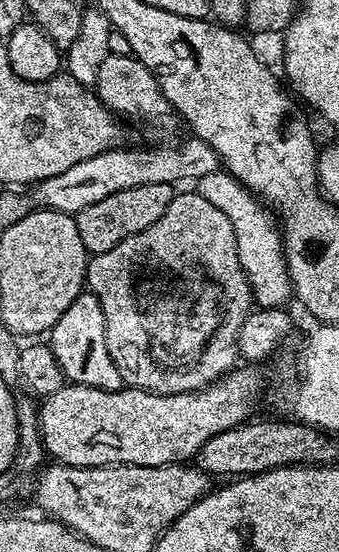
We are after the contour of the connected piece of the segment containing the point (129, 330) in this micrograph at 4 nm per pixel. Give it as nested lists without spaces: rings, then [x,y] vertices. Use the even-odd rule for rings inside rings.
[[[199,191],[184,192],[181,196],[180,193],[173,195],[170,206],[166,206],[166,214],[162,214],[162,218],[158,218],[158,222],[154,222],[154,226],[146,226],[146,230],[142,230],[142,234],[134,234],[130,238],[118,242],[118,246],[114,246],[114,250],[95,253],[88,261],[86,284],[102,306],[102,314],[106,322],[106,350],[110,350],[110,358],[114,362],[114,366],[118,366],[127,387],[157,392],[163,396],[197,392],[198,389],[212,384],[237,367],[238,334],[242,330],[242,322],[246,322],[248,313],[254,308],[252,286],[242,270],[242,262],[238,262],[238,242],[234,238],[234,226],[230,226],[230,218],[226,218],[226,214],[222,214],[222,210],[218,210],[218,206],[206,202],[206,198],[202,198]]]

